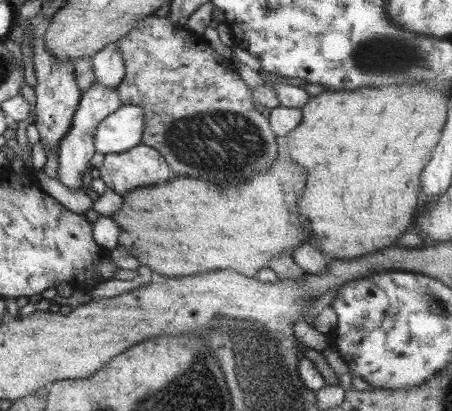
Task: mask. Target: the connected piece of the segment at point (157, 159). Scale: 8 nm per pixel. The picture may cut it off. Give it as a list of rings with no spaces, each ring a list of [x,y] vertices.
[[[143,143],[129,151],[104,155],[98,169],[107,188],[122,195],[139,187],[163,184],[175,176],[163,155]]]

